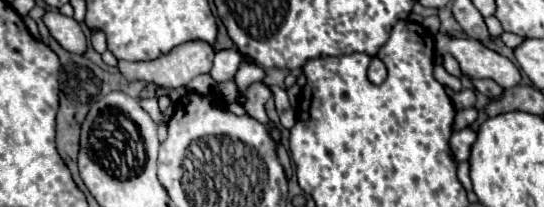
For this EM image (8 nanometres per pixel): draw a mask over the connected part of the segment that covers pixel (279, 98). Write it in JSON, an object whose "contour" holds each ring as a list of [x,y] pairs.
{"contour":[[[270,86],[270,89],[274,96],[275,107],[278,114],[291,108],[287,92],[284,89],[278,86]]]}

